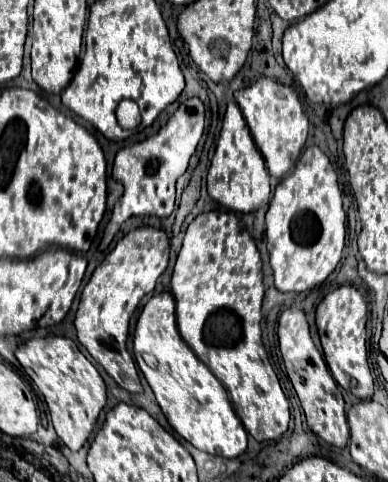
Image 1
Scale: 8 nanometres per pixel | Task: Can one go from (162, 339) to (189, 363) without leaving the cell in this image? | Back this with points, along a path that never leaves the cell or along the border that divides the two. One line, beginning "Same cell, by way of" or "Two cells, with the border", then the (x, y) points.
Same cell, by way of (190, 362)

